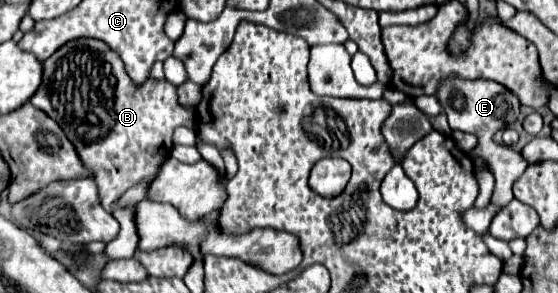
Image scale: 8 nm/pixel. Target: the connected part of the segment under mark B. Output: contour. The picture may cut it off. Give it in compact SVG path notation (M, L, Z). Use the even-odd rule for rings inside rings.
M93 38L69 40L69 44L63 44L53 56L43 62L41 88L37 88L37 92L31 96L31 104L43 110L63 128L69 142L73 142L77 156L93 174L99 186L101 204L109 212L129 188L157 174L159 166L173 148L171 136L177 126L187 126L193 130L197 128L195 112L183 108L177 102L173 84L167 80L149 78L145 84L141 84L141 88L133 86L133 80L129 80L129 74L125 72L125 64L121 64L121 56L117 56L117 52L113 52L103 40Z

